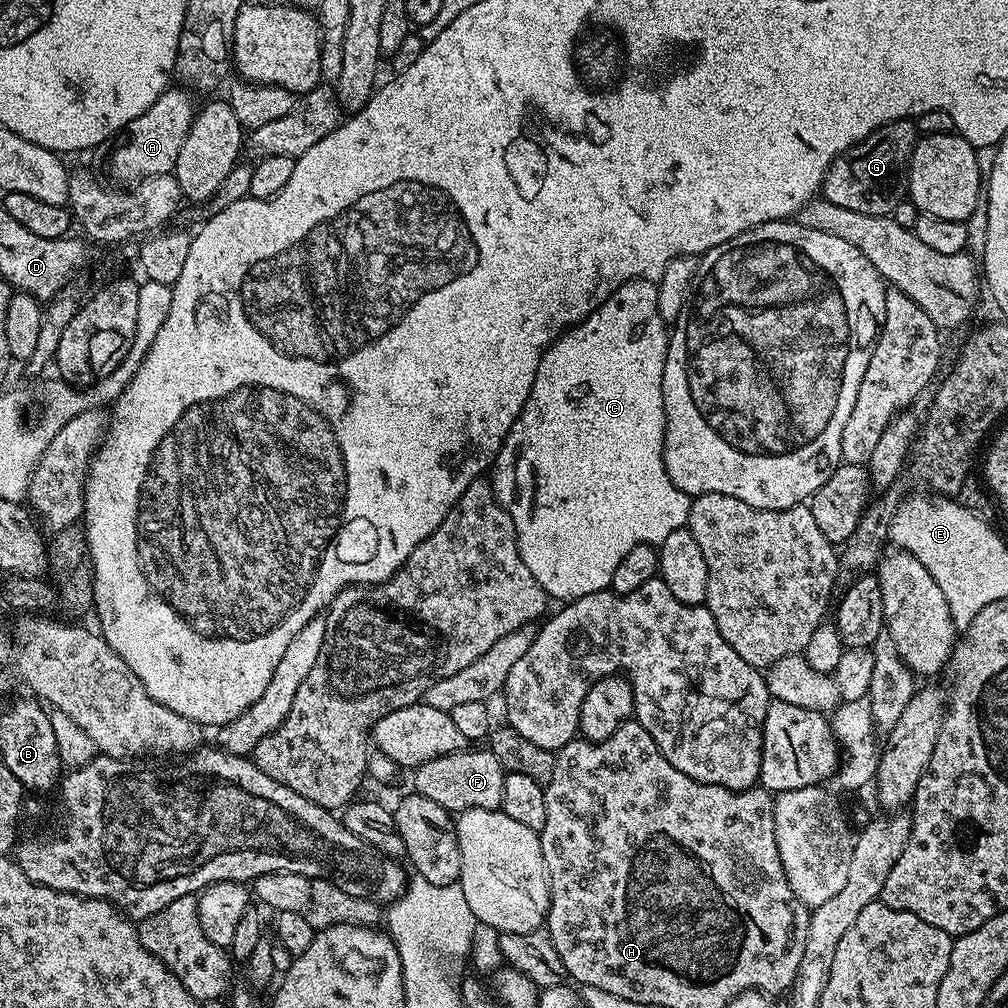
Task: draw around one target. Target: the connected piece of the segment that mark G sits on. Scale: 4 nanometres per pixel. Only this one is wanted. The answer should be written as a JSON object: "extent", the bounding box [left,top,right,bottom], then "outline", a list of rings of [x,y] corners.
{"extent":[822,119,917,216],"outline":[[[911,119],[892,120],[889,124],[874,130],[865,140],[852,148],[847,148],[842,155],[834,158],[834,162],[830,162],[822,185],[823,199],[834,202],[834,206],[846,206],[846,210],[858,210],[858,214],[891,216],[894,206],[906,199],[908,163],[917,139],[917,125]]]}

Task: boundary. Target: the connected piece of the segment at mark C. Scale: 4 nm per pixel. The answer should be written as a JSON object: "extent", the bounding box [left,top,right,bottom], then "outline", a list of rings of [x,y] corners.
{"extent":[490,280,693,602],"outline":[[[627,280],[605,304],[598,306],[585,320],[580,321],[579,324],[557,336],[556,339],[553,340],[552,345],[546,349],[543,358],[538,362],[538,370],[534,374],[534,382],[532,383],[530,394],[524,403],[524,409],[518,414],[514,426],[506,434],[504,444],[500,447],[500,452],[496,455],[495,461],[490,469],[490,483],[492,489],[498,498],[498,502],[506,510],[506,514],[510,514],[510,518],[514,522],[516,541],[518,542],[518,550],[520,551],[522,562],[526,562],[526,567],[530,570],[530,574],[534,574],[534,578],[538,578],[538,586],[542,586],[544,593],[553,601],[560,600],[559,602],[571,602],[582,598],[586,594],[605,591],[605,589],[611,585],[612,579],[614,578],[614,566],[618,566],[618,562],[622,562],[622,558],[626,558],[626,554],[630,554],[630,550],[634,550],[634,546],[638,546],[639,544],[658,546],[668,535],[674,534],[674,530],[678,530],[687,525],[693,497],[687,496],[682,490],[678,490],[674,486],[674,482],[670,482],[670,478],[666,474],[666,466],[664,465],[664,427],[666,426],[666,418],[664,417],[664,399],[662,398],[662,374],[666,366],[669,335],[670,332],[666,327],[666,322],[658,310],[658,290],[656,289],[656,284],[650,280]]]}

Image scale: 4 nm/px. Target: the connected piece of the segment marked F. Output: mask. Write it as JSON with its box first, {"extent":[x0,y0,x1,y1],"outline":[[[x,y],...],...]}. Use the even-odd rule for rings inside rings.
{"extent":[415,746,504,814],"outline":[[[472,746],[463,752],[430,758],[430,762],[415,768],[415,791],[430,798],[430,802],[438,802],[438,806],[453,814],[469,812],[472,808],[497,810],[502,802],[504,774],[503,766],[492,752],[480,746]]]}

